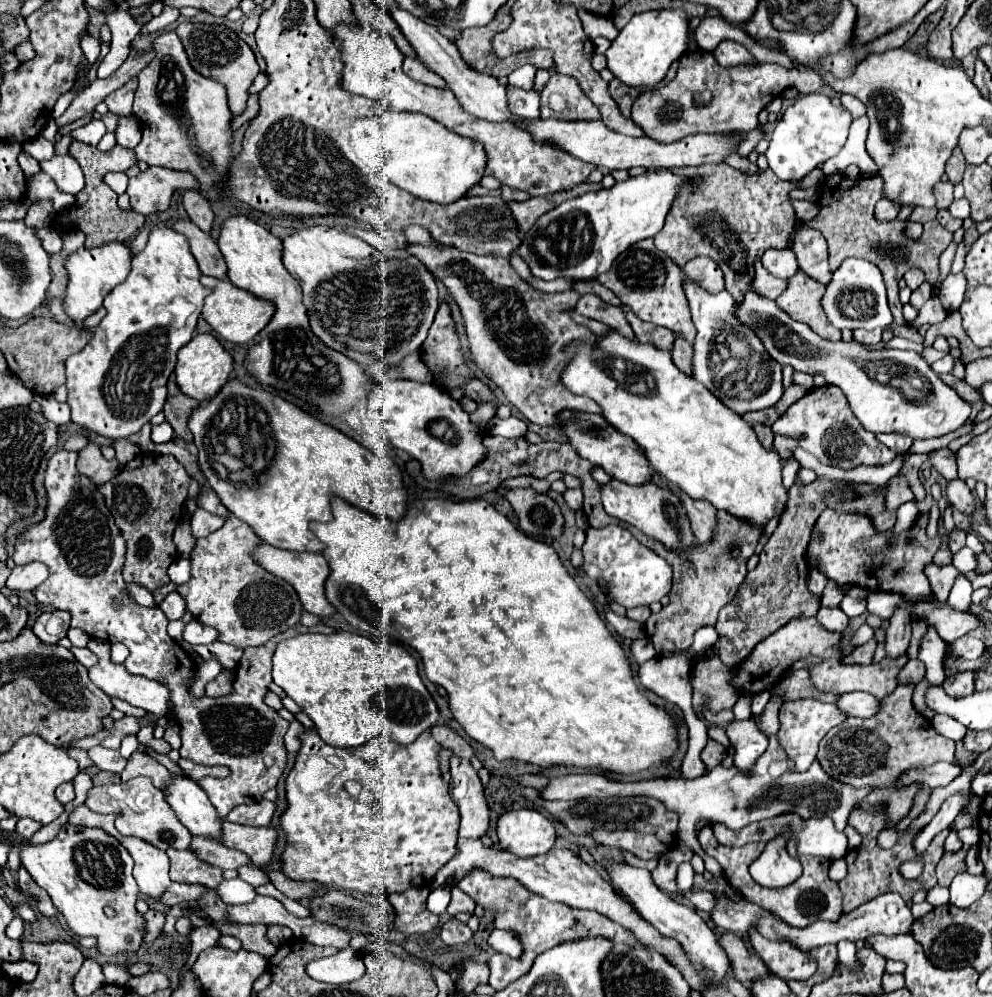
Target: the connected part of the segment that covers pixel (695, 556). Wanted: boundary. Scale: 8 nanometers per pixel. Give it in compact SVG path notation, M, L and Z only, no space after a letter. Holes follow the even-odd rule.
M718 510L718 520L716 520L712 540L706 544L694 544L686 552L686 558L682 558L682 554L678 556L674 550L668 550L666 546L658 544L656 540L644 536L634 526L630 528L630 532L644 546L652 548L658 556L666 558L666 562L674 568L674 584L670 590L670 604L664 606L654 618L650 616L650 620L646 622L650 628L648 640L654 644L654 650L660 654L666 654L666 652L690 648L692 636L700 626L716 624L720 608L734 598L738 586L742 584L742 580L746 576L746 560L754 554L754 548L758 546L762 528L754 526L748 520L742 520L742 518L730 516L728 512ZM734 548L740 550L738 558L732 554Z

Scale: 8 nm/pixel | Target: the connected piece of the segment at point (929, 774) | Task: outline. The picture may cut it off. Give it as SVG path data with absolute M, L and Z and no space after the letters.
M938 762L938 764L922 770L922 772L914 772L914 770L906 772L898 780L898 784L910 784L910 782L918 782L920 780L928 788L938 788L938 786L950 784L960 772L962 772L962 768L958 764L954 764L954 762Z

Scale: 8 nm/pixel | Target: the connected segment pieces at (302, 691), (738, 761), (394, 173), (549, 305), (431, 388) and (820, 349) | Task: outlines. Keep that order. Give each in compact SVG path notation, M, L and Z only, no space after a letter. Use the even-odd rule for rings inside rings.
M352 632L300 634L282 640L274 652L274 682L302 708L316 726L320 738L336 748L356 748L378 734L388 734L396 744L408 746L422 732L438 724L440 712L418 676L414 656L400 644L374 642Z
M732 720L726 726L726 734L734 748L734 766L742 772L750 772L754 762L768 748L768 738L752 720Z
M386 110L380 116L354 120L346 132L352 148L368 168L422 200L438 204L460 200L484 176L486 154L482 144L448 132L442 124L420 112Z
M440 242L406 244L404 250L416 256L428 268L428 272L446 286L450 298L458 304L464 318L470 360L530 422L538 426L554 426L558 424L556 414L564 408L600 412L594 400L572 394L558 380L558 368L566 364L562 344L570 344L570 340L590 340L592 334L586 326L576 324L566 314L568 308L574 308L578 292L540 292L524 282L508 260L470 254Z
M388 380L374 384L368 402L366 416L361 419L360 443L373 453L373 439L380 436L392 442L392 446L408 452L422 464L422 472L428 480L442 480L448 476L462 476L472 470L486 454L482 448L482 430L472 424L460 402L450 398L442 388L434 384L422 384L414 380ZM446 422L448 430L436 434L436 424Z
M746 292L744 300L736 304L734 314L756 332L778 364L790 364L794 370L808 374L822 374L828 384L842 388L856 418L870 432L898 432L914 440L934 438L958 430L970 418L970 404L944 384L914 350L866 350L858 342L822 340L808 324L792 320L774 300L758 292ZM908 384L924 384L922 396L928 394L928 398L918 398L924 404L912 402L916 400L916 392L908 392Z

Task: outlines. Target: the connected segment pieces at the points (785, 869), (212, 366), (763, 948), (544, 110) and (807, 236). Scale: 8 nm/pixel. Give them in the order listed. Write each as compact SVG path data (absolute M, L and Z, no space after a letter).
M774 838L766 844L764 852L750 864L752 878L770 888L782 888L792 884L802 874L802 866L796 858L788 856L782 840Z
M196 334L188 344L178 350L178 362L174 368L176 382L182 392L196 400L204 400L214 396L218 388L228 380L232 372L232 356L222 348L222 344L212 334Z
M750 932L750 942L766 968L784 980L806 980L816 972L814 960L788 942L770 942L758 932Z
M554 72L540 90L540 116L556 120L600 120L598 108L586 98L572 76Z
M798 222L794 240L792 240L792 250L798 258L798 266L808 276L814 276L814 280L822 284L830 282L832 272L828 268L828 246L824 236L818 230Z

